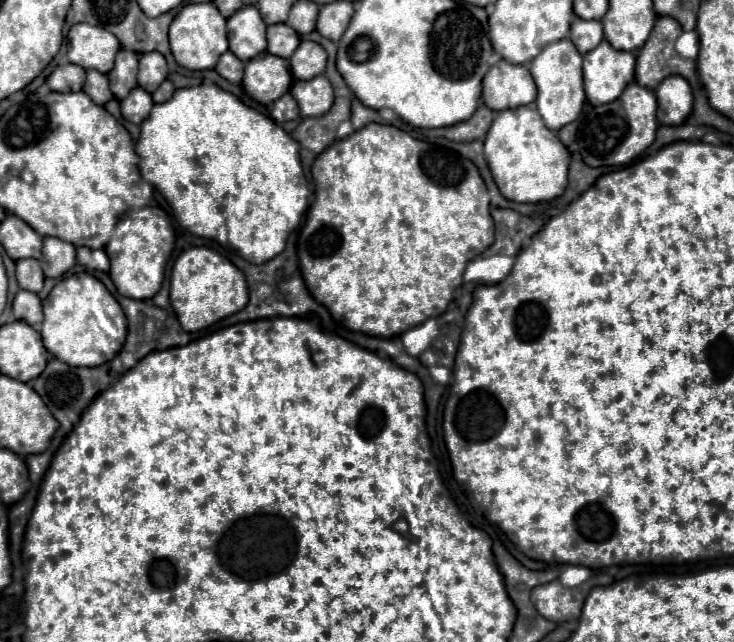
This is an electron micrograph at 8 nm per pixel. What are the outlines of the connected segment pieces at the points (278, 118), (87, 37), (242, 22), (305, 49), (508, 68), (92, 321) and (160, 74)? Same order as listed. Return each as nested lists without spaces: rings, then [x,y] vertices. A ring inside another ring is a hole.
[[[291,94],[281,96],[281,98],[273,104],[273,108],[271,108],[271,118],[273,118],[277,124],[299,118],[299,106],[295,104],[295,98],[293,98]]]
[[[75,24],[71,26],[67,38],[69,38],[67,58],[73,64],[79,64],[85,70],[93,68],[103,74],[107,74],[113,68],[113,60],[121,44],[105,28],[91,24]]]
[[[243,6],[227,20],[229,50],[235,52],[235,56],[239,56],[243,62],[255,58],[267,48],[265,30],[267,26],[263,24],[259,10],[255,6]]]
[[[301,42],[289,62],[295,80],[311,80],[325,72],[327,54],[317,42]]]
[[[499,60],[483,78],[483,102],[491,110],[507,110],[535,102],[535,82],[525,66]]]
[[[91,274],[63,278],[43,300],[43,346],[65,364],[101,366],[117,356],[127,336],[127,320],[113,294]]]
[[[147,52],[147,54],[139,56],[137,82],[149,94],[159,88],[159,84],[167,78],[167,74],[169,74],[167,62],[165,62],[165,58],[159,52]]]

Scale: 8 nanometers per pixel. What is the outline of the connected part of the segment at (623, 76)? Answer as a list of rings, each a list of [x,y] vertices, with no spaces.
[[[607,40],[583,56],[583,86],[593,106],[617,100],[619,92],[633,80],[635,54],[615,50]]]

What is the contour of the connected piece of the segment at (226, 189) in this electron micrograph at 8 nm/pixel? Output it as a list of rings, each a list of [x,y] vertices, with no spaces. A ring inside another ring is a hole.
[[[201,84],[201,86],[195,86],[195,88],[181,88],[181,90],[175,90],[175,94],[173,94],[171,100],[167,100],[163,104],[155,104],[151,108],[151,114],[147,116],[147,120],[143,120],[143,124],[141,124],[141,138],[137,142],[135,152],[137,152],[139,160],[141,160],[139,162],[139,170],[141,170],[143,180],[149,182],[149,184],[153,184],[165,196],[165,200],[173,208],[173,214],[175,214],[177,222],[185,230],[189,230],[191,234],[201,236],[201,238],[211,238],[217,244],[221,244],[223,248],[239,252],[241,258],[245,258],[251,264],[263,264],[263,262],[275,258],[279,252],[283,252],[287,236],[297,228],[297,224],[301,222],[301,216],[309,208],[311,190],[309,190],[307,180],[303,176],[301,158],[299,158],[299,144],[281,126],[277,126],[271,118],[259,114],[257,110],[253,110],[249,106],[245,106],[237,96],[233,96],[231,92],[221,90],[215,84],[211,84],[211,86]]]

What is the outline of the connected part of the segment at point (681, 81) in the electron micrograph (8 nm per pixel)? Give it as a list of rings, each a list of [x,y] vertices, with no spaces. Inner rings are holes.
[[[669,76],[655,90],[657,96],[657,120],[663,126],[683,124],[693,110],[693,94],[683,76]]]

